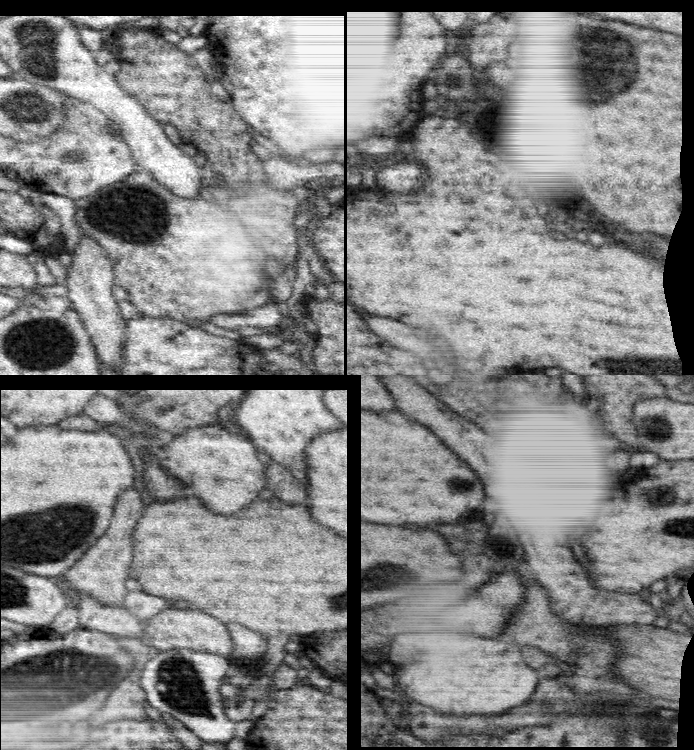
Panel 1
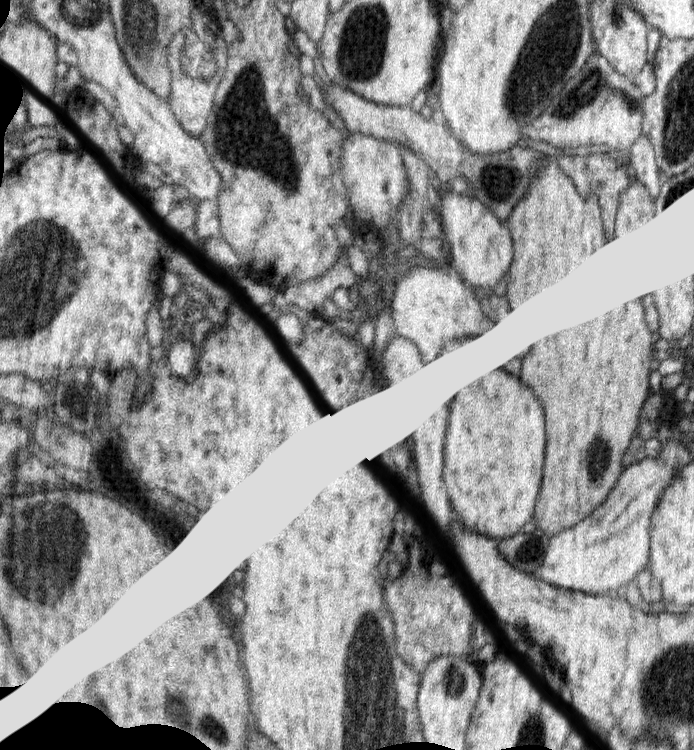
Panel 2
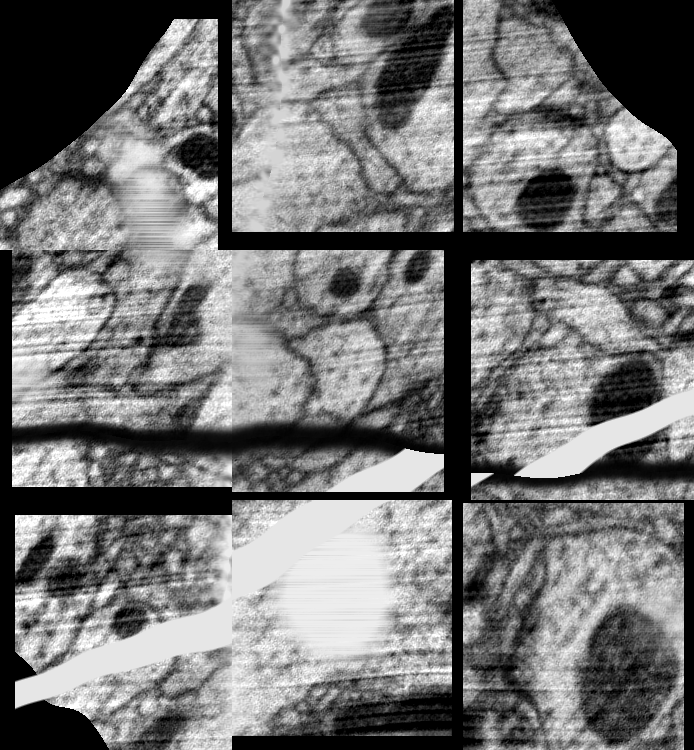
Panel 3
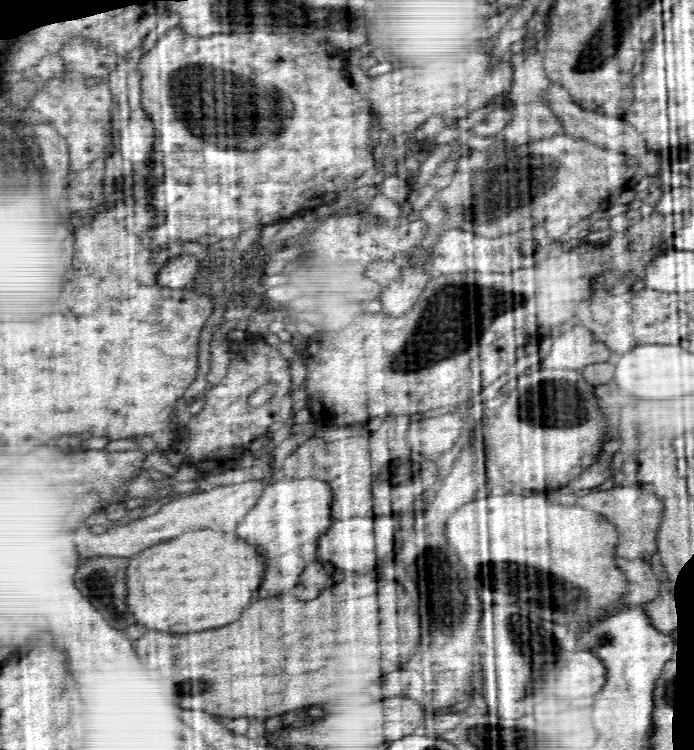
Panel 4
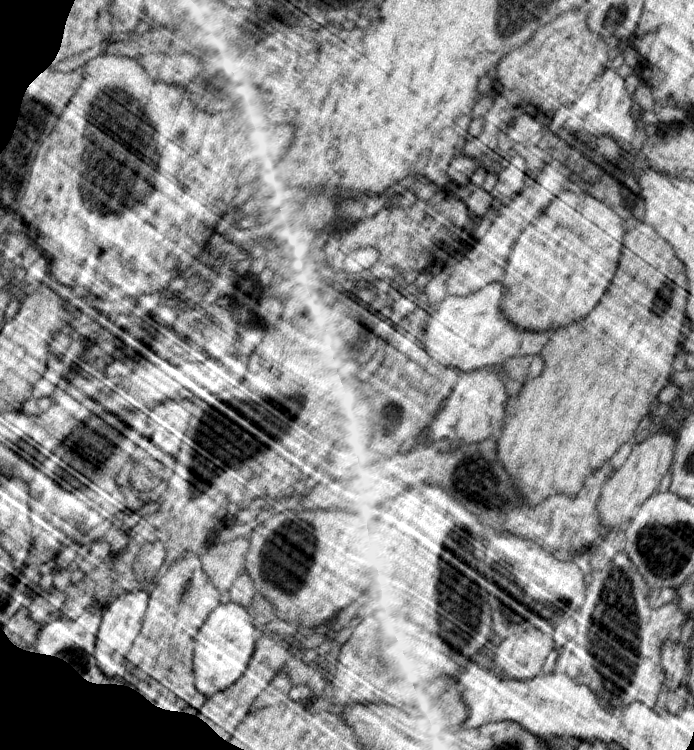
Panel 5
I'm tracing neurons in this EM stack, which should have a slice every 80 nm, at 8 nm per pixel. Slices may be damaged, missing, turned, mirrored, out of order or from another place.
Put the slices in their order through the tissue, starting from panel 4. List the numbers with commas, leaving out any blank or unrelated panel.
4, 5, 2, 1, 3

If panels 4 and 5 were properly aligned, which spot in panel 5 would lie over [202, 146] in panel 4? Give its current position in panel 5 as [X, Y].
[164, 135]

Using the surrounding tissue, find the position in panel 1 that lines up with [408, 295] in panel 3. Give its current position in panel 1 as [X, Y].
[188, 399]

